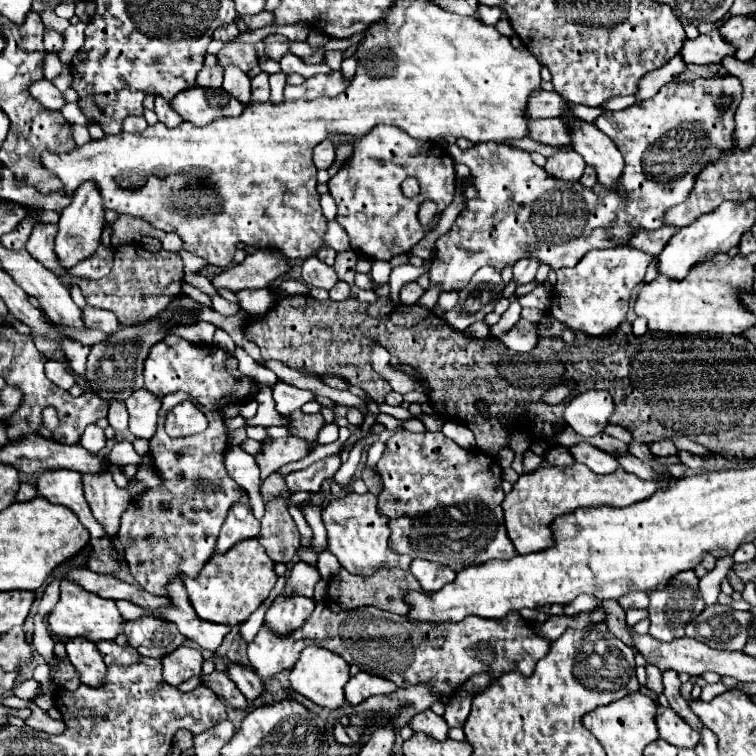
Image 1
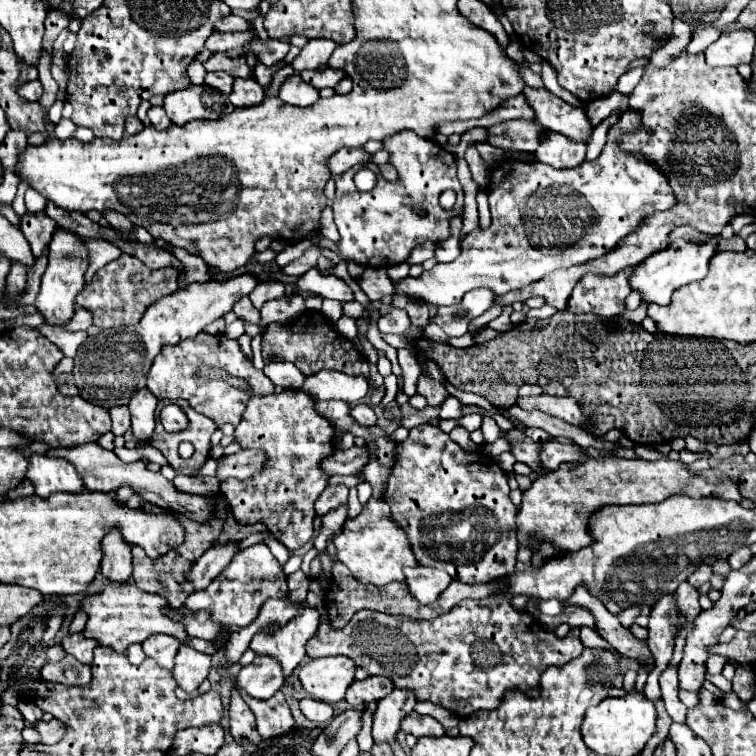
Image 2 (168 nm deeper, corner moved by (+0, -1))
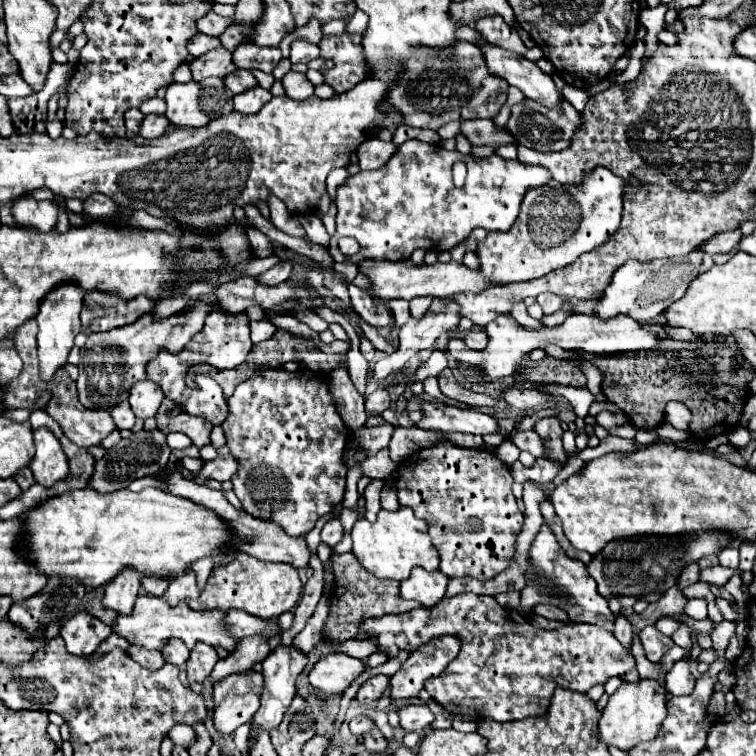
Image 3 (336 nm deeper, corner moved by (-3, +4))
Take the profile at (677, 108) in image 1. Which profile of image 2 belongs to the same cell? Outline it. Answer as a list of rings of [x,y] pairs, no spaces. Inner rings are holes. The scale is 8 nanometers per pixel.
[[[624,111],[620,119],[608,129],[608,141],[602,149],[602,155],[596,161],[584,161],[574,169],[552,169],[550,165],[538,161],[510,161],[496,169],[490,175],[490,213],[492,223],[490,227],[470,231],[460,243],[460,255],[450,263],[436,263],[430,271],[424,271],[420,277],[406,277],[396,283],[398,295],[410,295],[420,301],[432,305],[456,305],[466,291],[476,287],[488,287],[496,295],[504,295],[514,289],[522,289],[532,281],[542,279],[544,275],[568,269],[574,265],[584,265],[594,261],[596,257],[604,257],[610,253],[620,239],[628,233],[636,231],[636,225],[644,221],[648,213],[658,213],[672,209],[676,205],[676,195],[668,185],[668,177],[664,171],[656,167],[650,159],[638,159],[632,151],[624,151],[620,147],[620,137],[626,133],[636,133],[642,127],[642,113],[638,111]]]

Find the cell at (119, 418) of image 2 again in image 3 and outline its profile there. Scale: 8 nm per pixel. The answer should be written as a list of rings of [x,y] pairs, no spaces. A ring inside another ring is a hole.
[[[123,400],[121,404],[117,404],[111,410],[111,416],[113,416],[113,420],[115,420],[115,424],[117,424],[119,430],[123,430],[123,428],[131,430],[133,424],[135,424],[135,414],[133,414],[133,410],[131,410],[131,406],[129,406],[127,400]]]

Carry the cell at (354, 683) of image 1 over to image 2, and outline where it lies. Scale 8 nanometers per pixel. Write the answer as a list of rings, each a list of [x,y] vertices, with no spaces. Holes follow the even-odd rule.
[[[366,677],[364,681],[354,681],[346,691],[346,701],[352,707],[366,705],[370,701],[380,701],[394,689],[388,677]]]

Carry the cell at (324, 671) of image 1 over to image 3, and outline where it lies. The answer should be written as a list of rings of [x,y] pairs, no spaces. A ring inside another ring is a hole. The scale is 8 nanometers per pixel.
[[[331,652],[315,664],[315,668],[309,674],[309,682],[313,688],[325,694],[343,694],[349,688],[349,684],[365,672],[365,668],[365,662],[353,656]]]

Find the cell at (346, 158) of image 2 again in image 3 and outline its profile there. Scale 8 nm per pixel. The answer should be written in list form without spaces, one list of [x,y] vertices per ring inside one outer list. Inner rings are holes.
[[[369,138],[357,148],[359,156],[359,168],[361,170],[375,170],[381,168],[393,154],[397,146],[393,142],[385,142],[379,138]]]

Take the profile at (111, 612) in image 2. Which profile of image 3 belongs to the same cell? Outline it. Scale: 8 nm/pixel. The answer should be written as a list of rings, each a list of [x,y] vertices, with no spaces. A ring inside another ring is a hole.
[[[139,596],[137,602],[135,602],[135,608],[133,608],[133,614],[131,616],[119,616],[113,632],[117,632],[123,638],[127,638],[129,644],[137,644],[137,646],[145,646],[145,648],[155,648],[155,650],[161,650],[163,644],[167,644],[167,640],[177,638],[177,640],[183,640],[189,650],[197,642],[205,642],[205,644],[211,644],[211,646],[221,646],[227,652],[233,652],[237,648],[239,640],[227,632],[225,616],[227,614],[219,612],[219,610],[195,612],[185,602],[181,602],[175,608],[171,608],[161,598]]]

